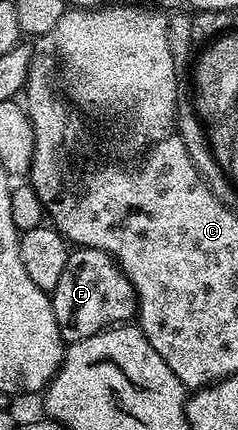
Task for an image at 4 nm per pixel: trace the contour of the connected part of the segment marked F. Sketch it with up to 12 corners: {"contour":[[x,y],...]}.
{"contour":[[68,251],[49,295],[67,344],[128,323],[135,287],[113,257]]}

